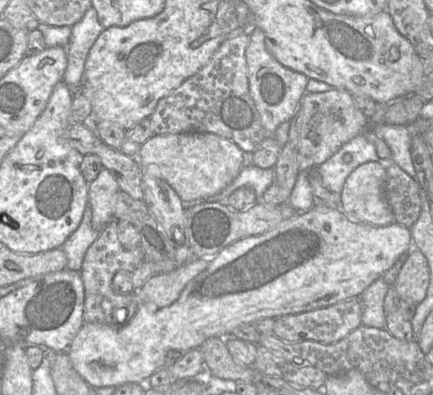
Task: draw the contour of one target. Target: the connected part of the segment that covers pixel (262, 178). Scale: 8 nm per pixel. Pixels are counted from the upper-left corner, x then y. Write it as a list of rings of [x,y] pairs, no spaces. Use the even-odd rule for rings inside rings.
[[[254,165],[243,166],[237,177],[227,187],[218,194],[205,199],[204,202],[226,203],[229,196],[235,190],[244,186],[252,188],[255,191],[257,201],[260,201],[265,191],[274,182],[274,168],[262,169]]]

